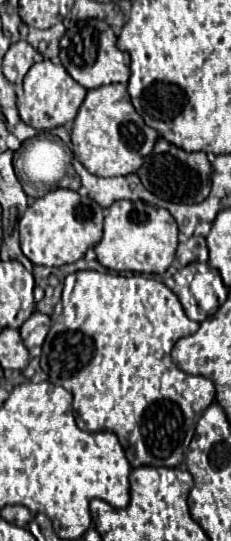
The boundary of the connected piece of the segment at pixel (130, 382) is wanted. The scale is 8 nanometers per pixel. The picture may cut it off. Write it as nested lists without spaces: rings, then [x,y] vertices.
[[[82,270],[70,274],[64,280],[61,302],[62,314],[52,324],[42,352],[48,358],[50,382],[64,386],[74,396],[72,406],[78,414],[78,428],[114,432],[126,456],[130,456],[132,468],[178,466],[194,436],[196,418],[214,402],[214,384],[204,376],[178,370],[170,358],[174,342],[194,334],[200,324],[184,314],[178,296],[166,284],[137,273],[123,275],[114,271]]]

